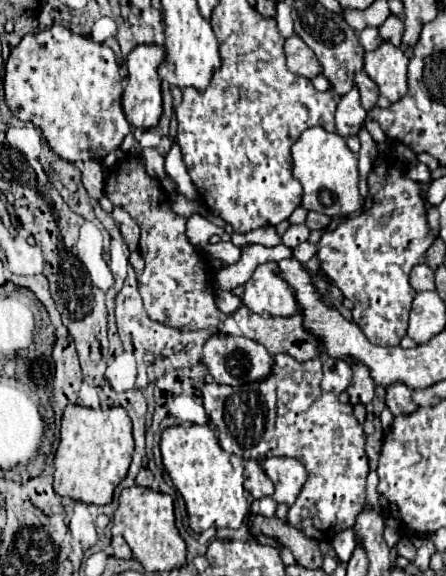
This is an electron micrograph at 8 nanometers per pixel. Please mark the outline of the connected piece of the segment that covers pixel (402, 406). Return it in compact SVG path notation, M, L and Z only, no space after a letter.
M394 383L386 389L386 405L394 415L410 415L418 407L412 401L412 389L404 383Z

